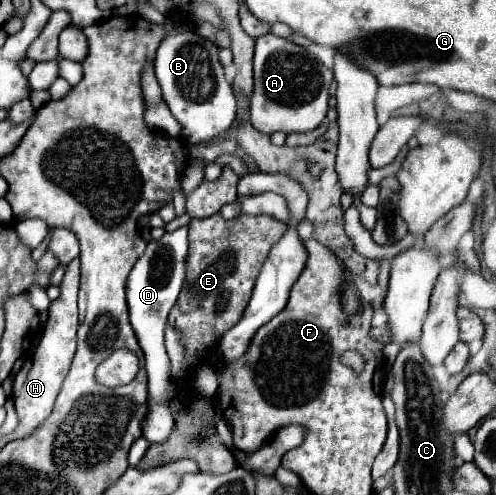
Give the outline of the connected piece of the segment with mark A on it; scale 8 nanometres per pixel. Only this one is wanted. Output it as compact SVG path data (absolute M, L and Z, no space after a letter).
M274 34L260 36L256 40L254 54L254 94L250 98L250 124L264 134L274 134L278 130L308 132L318 128L328 112L328 88L332 80L334 74L318 60L312 60L302 46Z

